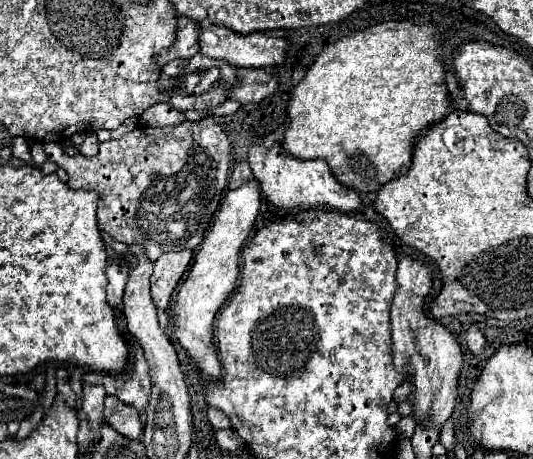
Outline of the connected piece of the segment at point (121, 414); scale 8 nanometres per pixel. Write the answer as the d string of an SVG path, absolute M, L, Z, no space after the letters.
M107 395L107 399L105 399L105 421L129 439L139 439L143 435L139 411L131 405L121 403L113 395Z

